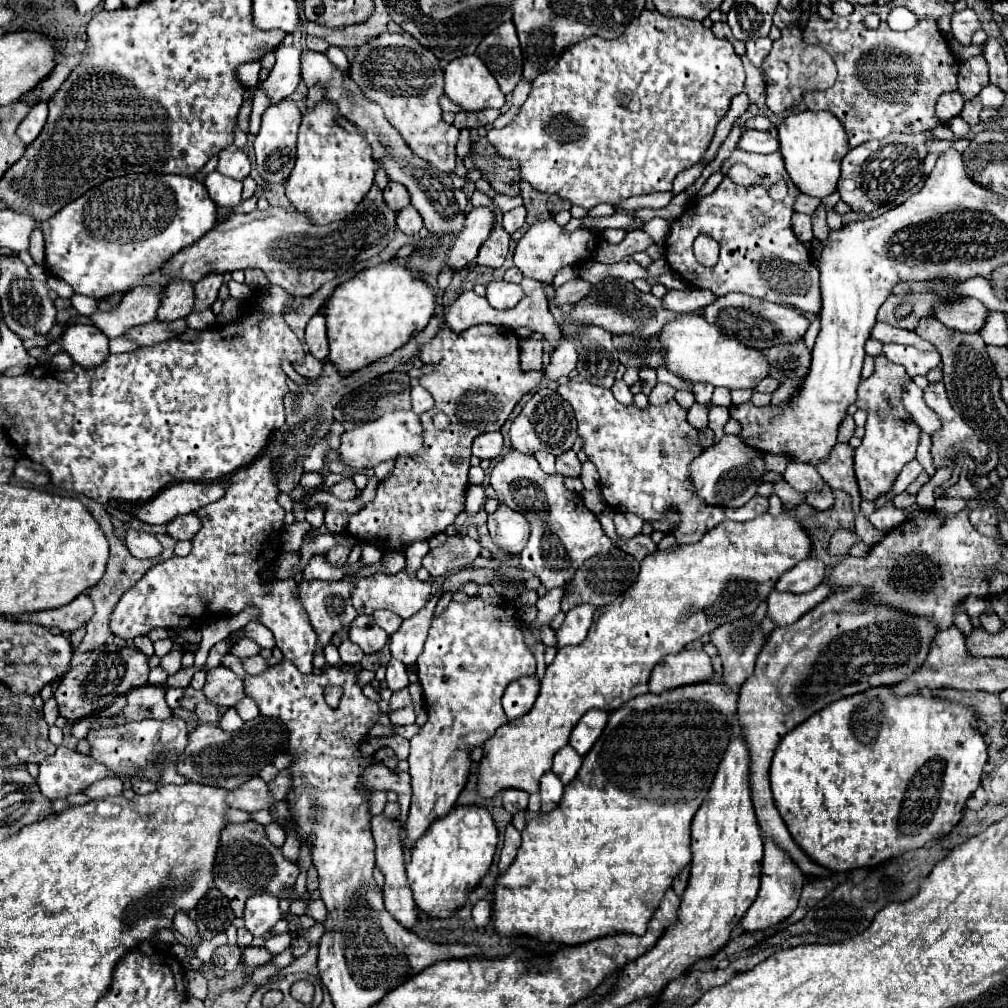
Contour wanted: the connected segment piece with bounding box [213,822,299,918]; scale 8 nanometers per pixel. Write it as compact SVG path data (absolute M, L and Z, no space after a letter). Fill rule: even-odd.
M243 822L243 824L227 824L221 830L219 838L219 850L213 864L213 880L215 886L229 898L229 904L235 912L235 916L243 916L245 900L251 894L267 892L273 896L279 896L285 888L291 888L299 876L297 864L283 858L281 850L275 848L267 836L265 828L257 822Z

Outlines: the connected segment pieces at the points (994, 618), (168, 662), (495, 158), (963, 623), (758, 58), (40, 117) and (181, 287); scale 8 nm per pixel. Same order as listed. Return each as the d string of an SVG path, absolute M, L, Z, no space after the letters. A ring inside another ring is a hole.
M987 610L985 614L981 614L979 620L981 620L981 626L987 628L987 632L991 632L991 634L1001 630L1001 620L999 620L999 616L993 610Z
M175 648L171 654L163 656L161 658L161 668L167 672L167 674L175 674L181 670L181 648Z
M479 138L479 142L473 148L475 154L471 156L471 164L481 170L483 178L493 186L493 190L499 194L517 196L521 180L519 162L499 156L499 152L487 138Z
M959 606L957 610L955 610L955 626L963 632L963 634L969 634L971 632L971 622L969 622L969 616L967 616L967 612Z
M757 38L757 40L749 40L747 42L747 58L759 68L763 58L769 54L771 50L771 38Z
M37 102L31 106L29 114L23 118L23 122L17 128L17 136L29 144L35 140L35 136L39 136L39 132L43 130L47 120L47 102Z
M175 282L163 290L161 304L157 310L157 320L171 322L185 318L191 312L193 302L195 302L193 286L189 282Z

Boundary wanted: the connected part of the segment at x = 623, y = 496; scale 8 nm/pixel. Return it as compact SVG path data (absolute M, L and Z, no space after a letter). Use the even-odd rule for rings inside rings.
M573 382L559 386L559 394L573 406L579 422L577 434L585 440L585 454L599 470L599 490L609 508L615 512L631 512L643 520L661 520L675 506L681 516L681 526L673 532L679 544L699 542L705 532L713 530L723 520L747 522L767 512L769 500L763 496L751 498L739 510L703 506L693 492L689 478L689 464L703 448L697 444L699 432L687 422L687 410L675 400L661 406L637 408L623 406L615 400L609 388L589 382Z

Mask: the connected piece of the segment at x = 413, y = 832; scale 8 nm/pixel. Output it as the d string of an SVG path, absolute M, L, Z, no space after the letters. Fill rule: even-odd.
M473 596L467 604L449 602L449 606L433 618L429 636L425 640L425 648L417 660L419 666L419 682L425 692L425 710L429 714L427 724L419 734L411 738L411 784L413 784L413 800L409 808L409 816L405 822L405 848L413 848L421 834L441 816L449 814L459 792L463 790L471 766L469 750L481 746L487 738L491 738L499 726L505 724L505 712L501 706L501 696L507 684L513 678L535 674L535 658L523 640L523 632L517 624L517 612L509 604L491 606L481 598Z

